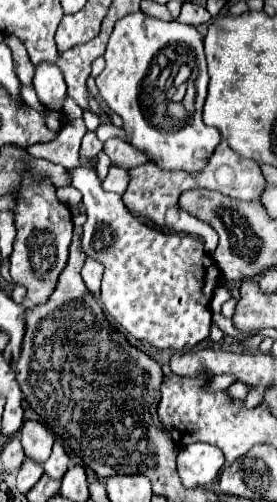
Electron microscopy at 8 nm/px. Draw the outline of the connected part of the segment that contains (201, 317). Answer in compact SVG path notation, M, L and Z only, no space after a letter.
M72 169L72 185L82 193L88 221L84 223L82 249L88 257L104 263L102 277L102 293L100 301L104 309L122 325L132 337L146 341L158 349L170 351L190 351L196 343L210 337L212 317L210 317L210 299L212 291L218 287L220 271L214 259L204 253L204 243L200 239L178 235L178 233L162 233L138 221L122 203L122 197L116 193L106 193L100 187L96 171L92 169Z

